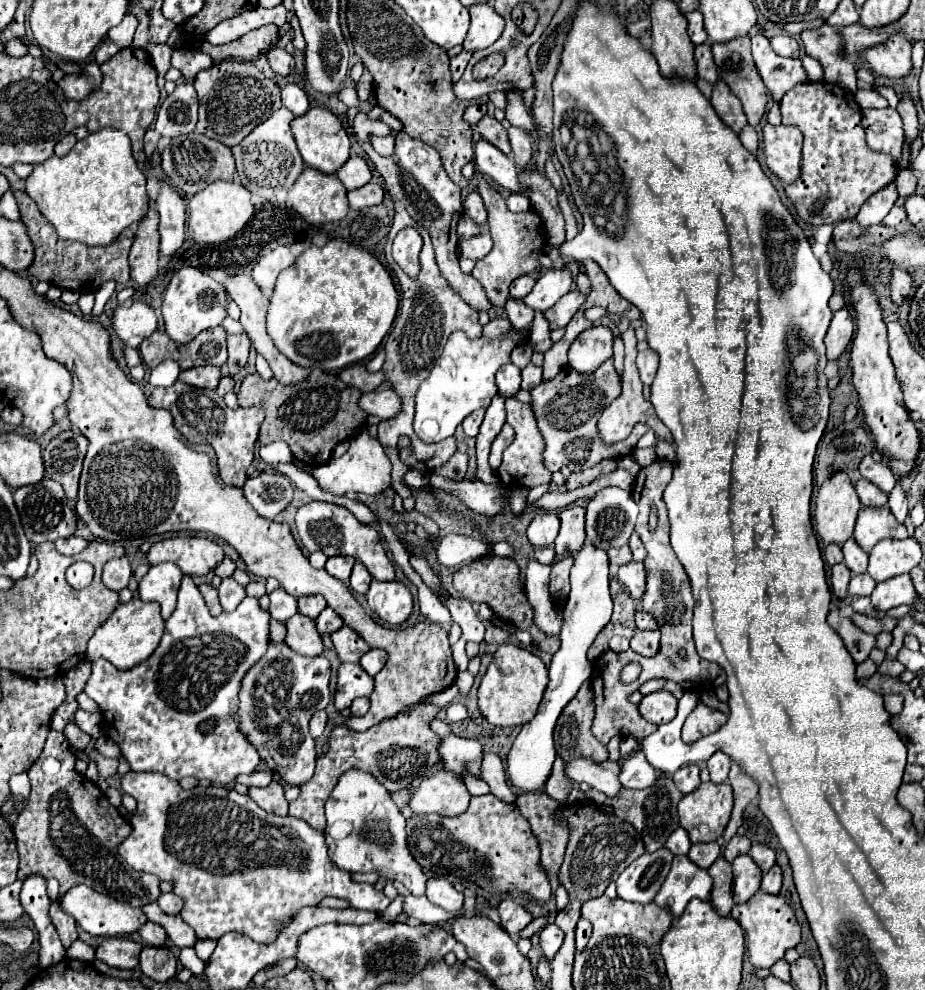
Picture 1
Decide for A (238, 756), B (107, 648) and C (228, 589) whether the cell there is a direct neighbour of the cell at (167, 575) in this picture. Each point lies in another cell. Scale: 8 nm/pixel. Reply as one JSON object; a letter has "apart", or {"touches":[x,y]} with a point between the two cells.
{"A":{"touches":[176,597]},"B":{"touches":[157,602]},"C":"apart"}

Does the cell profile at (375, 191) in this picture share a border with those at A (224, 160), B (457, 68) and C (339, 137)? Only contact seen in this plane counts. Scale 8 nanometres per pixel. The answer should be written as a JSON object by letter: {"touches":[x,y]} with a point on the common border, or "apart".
{"A":"apart","B":"apart","C":"apart"}

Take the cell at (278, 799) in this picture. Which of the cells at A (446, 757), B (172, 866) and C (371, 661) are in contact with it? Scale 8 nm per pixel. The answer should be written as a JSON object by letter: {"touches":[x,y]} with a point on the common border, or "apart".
{"A":"apart","B":{"touches":[263,809]},"C":"apart"}

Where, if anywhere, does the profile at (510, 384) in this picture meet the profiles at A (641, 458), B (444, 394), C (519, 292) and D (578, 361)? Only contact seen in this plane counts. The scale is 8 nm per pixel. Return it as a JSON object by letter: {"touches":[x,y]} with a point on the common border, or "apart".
{"A":"apart","B":{"touches":[495,375]},"C":"apart","D":"apart"}

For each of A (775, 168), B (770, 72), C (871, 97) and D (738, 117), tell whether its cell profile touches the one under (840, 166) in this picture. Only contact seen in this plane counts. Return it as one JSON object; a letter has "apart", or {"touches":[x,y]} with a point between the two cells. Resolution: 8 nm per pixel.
{"A":{"touches":[801,151]},"B":{"touches":[791,88]},"C":{"touches":[856,102]},"D":"apart"}

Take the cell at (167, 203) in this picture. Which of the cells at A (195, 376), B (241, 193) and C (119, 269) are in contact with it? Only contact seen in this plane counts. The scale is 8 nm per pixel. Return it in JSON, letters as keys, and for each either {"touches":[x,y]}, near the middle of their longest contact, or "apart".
{"A":"apart","B":{"touches":[186,213]},"C":"apart"}

